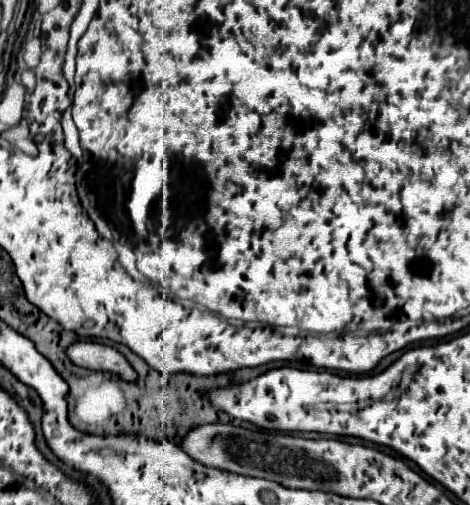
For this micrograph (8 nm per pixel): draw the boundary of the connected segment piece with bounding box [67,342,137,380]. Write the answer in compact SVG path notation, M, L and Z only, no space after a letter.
M73 342L67 346L67 358L83 368L101 370L101 372L115 372L123 380L135 380L137 374L129 366L129 362L111 346L99 342Z

